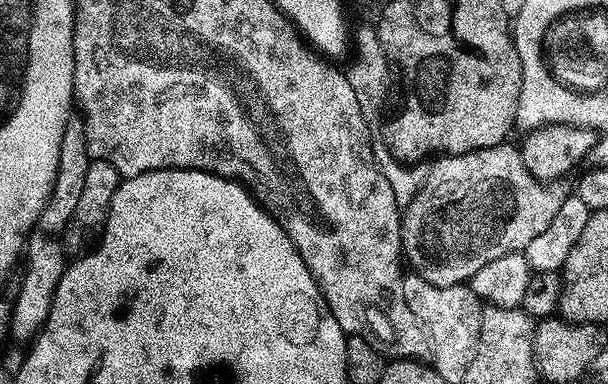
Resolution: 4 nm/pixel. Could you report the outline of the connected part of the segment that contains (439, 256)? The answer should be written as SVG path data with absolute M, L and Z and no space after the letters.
M510 142L499 143L496 147L489 149L477 149L473 153L465 153L464 155L443 155L431 167L431 176L427 180L422 180L421 186L412 196L410 203L406 204L405 210L402 212L403 221L403 254L406 260L412 263L414 274L425 277L425 281L429 281L438 287L448 287L449 285L457 285L458 283L466 284L473 277L473 273L477 273L477 269L481 269L484 265L489 265L489 261L493 261L497 257L505 257L505 253L513 253L514 251L523 251L529 245L529 241L533 241L533 237L538 237L547 226L549 221L553 221L553 216L557 214L557 209L561 209L565 198L564 192L559 192L555 185L546 185L544 182L534 179L529 173L529 169L525 169L523 164L523 156L518 146L511 147Z

